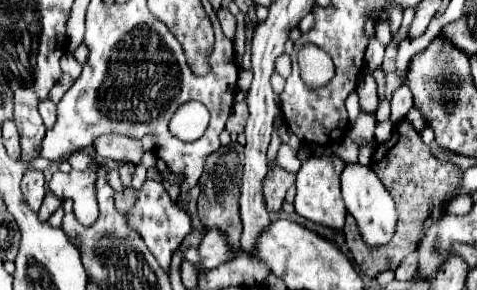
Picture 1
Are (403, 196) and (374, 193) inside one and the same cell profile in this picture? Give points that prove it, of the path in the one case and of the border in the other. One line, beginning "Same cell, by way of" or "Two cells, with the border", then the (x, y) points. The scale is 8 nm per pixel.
Two cells, with the border (348, 214), (355, 218), (360, 238), (369, 247), (381, 248), (387, 246), (394, 239), (398, 225), (398, 211), (391, 194), (383, 185), (381, 179)

